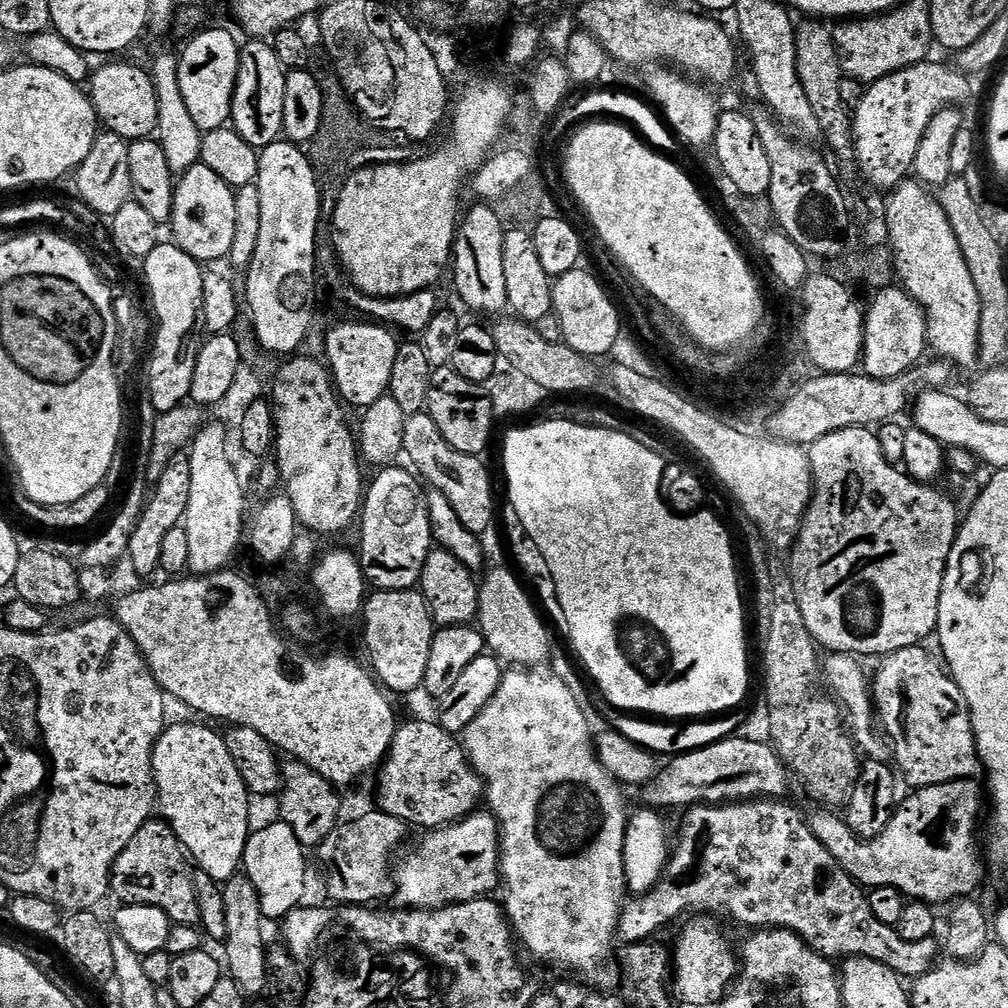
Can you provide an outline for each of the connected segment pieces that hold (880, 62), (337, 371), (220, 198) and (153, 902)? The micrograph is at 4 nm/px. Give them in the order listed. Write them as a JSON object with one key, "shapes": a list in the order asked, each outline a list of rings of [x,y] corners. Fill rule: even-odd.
{"shapes":[[[[901,6],[874,17],[850,18],[837,23],[840,25],[831,31],[843,75],[869,84],[910,65],[923,63],[929,57],[934,40],[928,34],[908,37],[908,18],[910,12]],[[912,48],[916,48],[916,56],[908,56]]],[[[360,323],[364,324],[340,324],[329,330],[326,364],[343,403],[365,410],[388,392],[390,370],[394,370],[398,340],[391,336],[392,332],[387,327],[379,323]]],[[[197,163],[186,170],[176,180],[174,194],[170,231],[176,247],[190,254],[197,262],[224,260],[234,246],[235,201],[235,191],[229,184],[222,182],[222,178],[218,178],[210,166]]],[[[149,819],[148,823],[140,827],[138,834],[130,838],[126,850],[118,854],[112,867],[111,891],[124,904],[145,904],[162,909],[173,925],[199,925],[196,881],[193,873],[188,873],[187,863],[189,861],[186,859],[184,845],[174,834],[172,827],[163,819]]]]}

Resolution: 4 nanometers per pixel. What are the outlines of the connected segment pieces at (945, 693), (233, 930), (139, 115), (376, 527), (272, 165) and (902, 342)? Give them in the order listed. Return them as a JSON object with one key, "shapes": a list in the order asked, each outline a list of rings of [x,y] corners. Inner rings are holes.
{"shapes":[[[[924,646],[892,652],[877,664],[880,665],[876,676],[874,672],[870,680],[872,703],[890,741],[894,764],[902,773],[903,783],[905,780],[912,784],[908,786],[918,789],[973,779],[982,768],[980,755],[966,698],[951,675],[938,660],[936,665],[935,658]]],[[[243,872],[236,873],[223,885],[223,897],[225,899],[227,938],[224,941],[226,947],[226,966],[230,968],[231,979],[239,985],[245,995],[258,995],[267,991],[269,976],[267,966],[268,939],[264,936],[265,919],[261,914],[261,902],[258,900],[258,892],[254,888],[247,875]]],[[[104,64],[91,73],[90,99],[92,107],[96,109],[96,119],[107,131],[118,134],[129,142],[133,140],[147,140],[157,131],[158,122],[158,94],[151,75],[144,72],[136,64]]],[[[385,467],[375,473],[376,481],[367,485],[366,495],[362,500],[362,515],[358,520],[360,568],[364,571],[365,581],[373,589],[382,592],[406,592],[415,589],[420,583],[422,566],[426,566],[426,558],[432,553],[434,547],[425,485],[407,467],[406,469],[398,467]]],[[[289,140],[276,141],[259,153],[255,186],[262,198],[262,227],[254,258],[246,269],[246,301],[253,312],[255,343],[277,352],[280,358],[299,349],[296,347],[307,338],[316,316],[315,250],[322,195],[316,175],[318,169],[309,155]]],[[[900,286],[884,288],[872,297],[872,305],[867,305],[864,314],[863,375],[875,380],[889,380],[911,373],[911,368],[923,358],[928,348],[924,309]]]]}

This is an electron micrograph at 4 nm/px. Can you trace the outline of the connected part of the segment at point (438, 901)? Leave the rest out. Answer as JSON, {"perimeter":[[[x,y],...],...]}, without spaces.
{"perimeter":[[[477,810],[471,816],[467,816],[465,820],[460,820],[456,824],[448,824],[445,828],[431,829],[420,840],[420,845],[401,862],[397,863],[394,868],[394,901],[395,907],[401,908],[449,908],[452,904],[461,904],[462,902],[470,902],[471,900],[479,900],[488,898],[493,895],[492,891],[499,889],[502,884],[500,875],[500,821],[487,810]]]}

